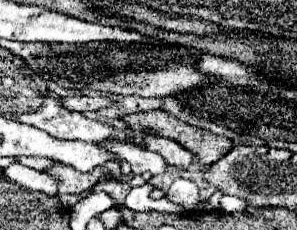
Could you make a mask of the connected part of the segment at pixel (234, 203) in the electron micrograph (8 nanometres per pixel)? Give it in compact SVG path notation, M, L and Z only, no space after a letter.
M223 195L221 197L221 211L223 213L233 213L233 211L245 211L245 207L247 207L247 203L245 201L241 201L239 197L231 197L231 195Z

